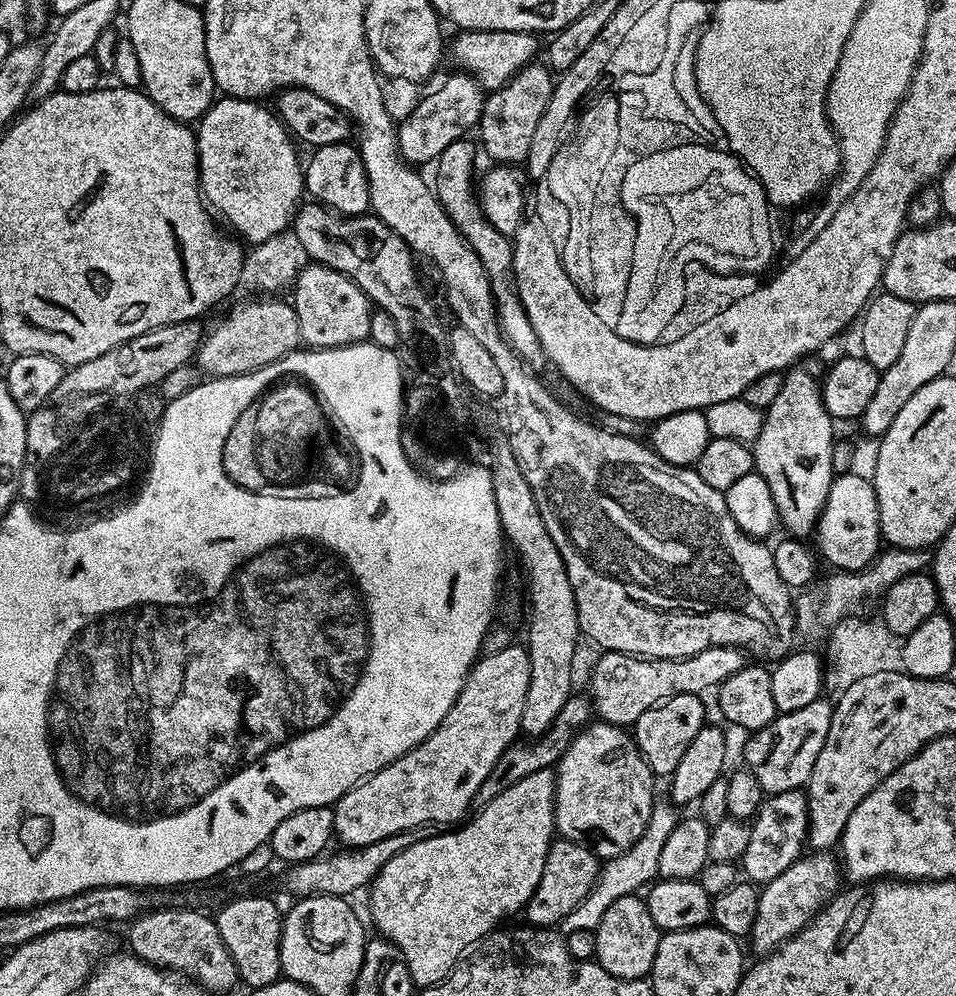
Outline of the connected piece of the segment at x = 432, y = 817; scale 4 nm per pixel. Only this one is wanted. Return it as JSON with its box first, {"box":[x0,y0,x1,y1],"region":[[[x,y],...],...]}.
{"box":[332,642,530,848],"region":[[[514,642],[493,656],[481,655],[468,671],[468,681],[458,694],[446,718],[418,746],[402,754],[394,762],[355,784],[342,799],[337,800],[332,814],[335,839],[348,848],[364,848],[390,834],[430,823],[452,826],[465,819],[464,811],[473,807],[478,786],[486,782],[500,755],[521,735],[522,710],[526,706],[526,690],[530,690],[530,658],[527,647]]]}

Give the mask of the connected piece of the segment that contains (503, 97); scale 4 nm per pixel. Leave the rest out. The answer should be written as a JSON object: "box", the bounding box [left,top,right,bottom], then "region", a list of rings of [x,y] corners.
{"box":[478,62,554,166],"region":[[[533,62],[514,74],[514,78],[510,78],[510,82],[506,82],[497,92],[487,93],[478,133],[484,139],[482,152],[489,156],[489,161],[520,166],[528,160],[530,138],[534,138],[538,118],[542,118],[546,102],[550,102],[553,83],[554,73],[547,63]]]}

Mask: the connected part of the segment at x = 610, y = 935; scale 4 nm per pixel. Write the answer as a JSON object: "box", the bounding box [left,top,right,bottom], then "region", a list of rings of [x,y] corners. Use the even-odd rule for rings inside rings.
{"box":[594,895,662,980],"region":[[[639,895],[618,898],[602,914],[601,922],[594,931],[596,933],[594,959],[607,972],[623,980],[642,980],[651,973],[654,966],[654,954],[658,954],[658,942],[662,929],[654,922],[654,918],[650,918],[648,905]]]}

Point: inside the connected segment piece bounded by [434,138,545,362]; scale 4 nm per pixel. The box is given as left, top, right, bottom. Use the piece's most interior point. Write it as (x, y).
(458, 195)

